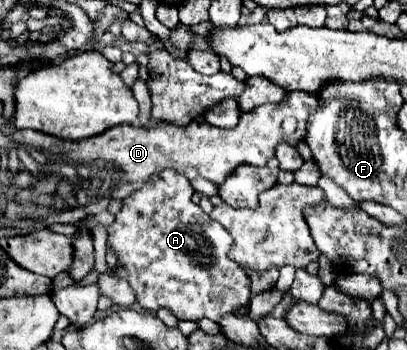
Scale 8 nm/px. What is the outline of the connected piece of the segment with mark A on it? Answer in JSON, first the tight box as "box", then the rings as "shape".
{"box":[108,169,250,321],"shape":[[[164,169],[152,175],[140,189],[124,199],[122,211],[108,227],[108,245],[118,255],[114,273],[130,283],[142,309],[156,313],[160,307],[166,307],[180,321],[196,321],[202,317],[218,321],[222,315],[234,313],[236,309],[248,305],[250,279],[236,261],[228,259],[228,249],[232,247],[230,233],[220,223],[212,221],[198,205],[194,205],[192,195],[194,189],[190,181],[178,171]]]}

